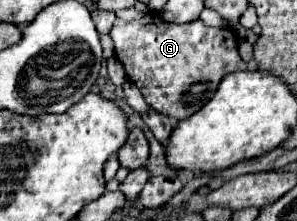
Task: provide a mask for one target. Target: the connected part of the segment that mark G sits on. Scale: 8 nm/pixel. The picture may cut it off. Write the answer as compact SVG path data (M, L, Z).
M157 17L147 25L117 19L109 35L115 43L115 57L121 61L127 77L139 87L151 109L175 121L183 121L197 113L213 97L227 73L247 69L247 63L239 57L237 35L233 29L207 27L201 19L191 23L169 23Z

